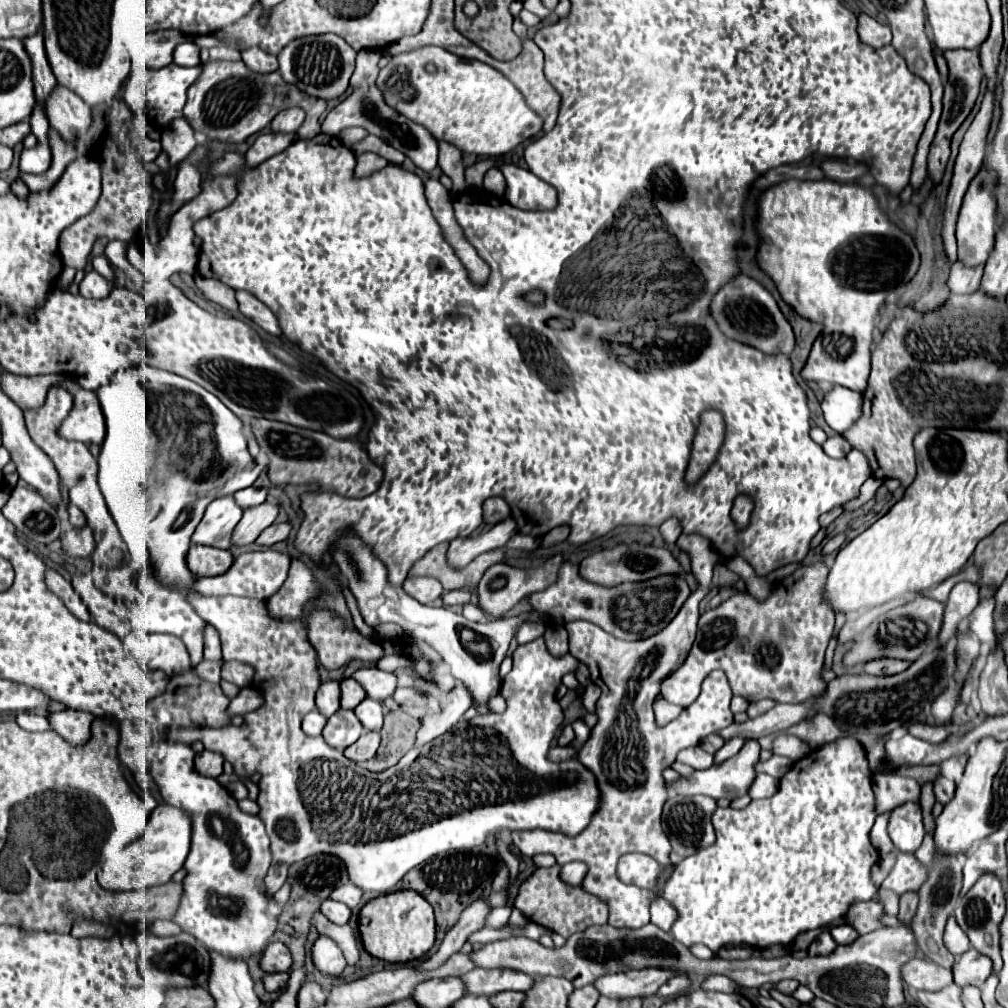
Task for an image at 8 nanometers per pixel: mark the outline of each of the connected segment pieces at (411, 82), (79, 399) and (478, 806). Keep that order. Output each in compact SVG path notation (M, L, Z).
M418 47L390 57L376 85L390 107L424 125L438 141L448 141L464 153L484 157L508 153L536 135L544 123L500 71L480 61L456 57L442 47Z
M76 391L72 413L62 423L60 435L86 445L104 441L104 413L100 409L96 391Z
M190 597L192 599L192 605L196 607L198 615L202 615L202 619L206 623L210 623L218 633L220 633L220 641L222 641L222 657L224 661L240 661L240 663L248 663L256 669L256 675L254 679L260 679L258 681L258 687L264 691L264 705L252 713L246 713L244 715L244 725L242 727L234 727L234 725L228 725L224 729L219 728L202 728L196 729L194 727L172 727L166 731L167 739L180 741L187 744L192 744L195 741L202 741L202 745L208 749L208 751L216 751L220 755L224 755L226 761L232 763L234 767L234 773L236 775L254 775L254 773L260 773L262 779L258 783L260 787L260 795L258 795L258 805L260 805L260 819L264 821L266 825L266 833L272 841L272 859L274 861L284 861L284 863L296 863L296 861L302 861L304 857L308 855L316 855L316 853L332 853L336 857L340 857L346 865L348 865L348 875L350 875L350 881L354 885L358 885L362 891L376 891L380 895L386 895L392 891L392 887L410 871L414 869L416 865L420 863L426 863L428 859L440 855L440 853L446 853L446 851L468 851L472 847L480 847L486 843L488 837L500 833L502 829L510 829L510 831L526 831L526 829L546 829L546 831L562 831L566 835L576 835L580 833L588 823L590 819L596 815L596 811L600 809L600 799L602 799L602 793L598 789L598 783L596 783L596 777L594 773L588 771L588 767L584 767L578 759L568 759L568 761L560 761L560 763L554 763L548 759L548 751L550 751L550 739L554 739L556 731L558 731L564 725L564 713L562 713L562 707L560 703L556 701L554 693L556 693L556 687L560 685L560 679L562 675L574 671L578 667L578 659L574 659L570 653L562 655L562 657L554 657L548 653L546 649L546 643L544 643L544 637L538 637L534 639L532 643L526 643L526 645L520 645L512 659L514 659L514 667L512 671L502 679L502 687L500 687L500 695L506 699L506 711L502 715L476 715L474 719L470 721L464 721L460 719L454 727L452 727L452 739L450 739L450 745L452 749L448 751L448 743L444 743L442 739L434 739L430 745L424 745L420 749L420 755L418 759L414 761L412 755L404 755L398 765L386 769L384 773L370 773L366 769L362 769L358 763L352 763L350 759L346 759L340 751L336 751L334 747L330 747L322 737L308 737L302 733L300 729L300 721L302 717L312 711L316 705L314 705L314 693L320 685L320 677L318 677L318 671L316 671L316 651L314 647L308 643L308 637L306 637L306 631L302 627L300 621L278 621L278 619L270 619L268 617L268 611L266 611L266 603L264 601L258 601L258 599L246 599L246 597Z

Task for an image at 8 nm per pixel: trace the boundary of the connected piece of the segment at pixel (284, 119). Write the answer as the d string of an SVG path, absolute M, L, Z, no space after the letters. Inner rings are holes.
M292 107L286 111L280 111L272 121L272 131L276 133L296 133L302 127L304 113L300 107Z

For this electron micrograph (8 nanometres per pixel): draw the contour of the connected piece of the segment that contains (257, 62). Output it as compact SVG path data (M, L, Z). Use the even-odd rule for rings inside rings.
M248 47L242 51L242 61L246 63L248 69L254 69L256 73L270 73L278 69L278 59L276 55L270 55L268 51L260 47Z

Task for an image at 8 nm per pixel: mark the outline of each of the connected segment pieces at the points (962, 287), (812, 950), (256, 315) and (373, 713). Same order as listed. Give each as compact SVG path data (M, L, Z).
M958 261L950 267L950 277L946 281L946 287L954 295L972 295L980 287L982 279L982 265L976 269L966 269Z
M822 931L814 941L812 945L808 947L808 955L828 955L836 949L836 941L832 939L832 935L828 931Z
M236 291L236 299L238 299L238 305L240 305L240 311L248 319L252 319L258 327L268 331L270 335L282 335L278 317L262 301L258 301L254 295L248 295L246 291Z
M366 697L356 709L356 717L364 725L366 731L380 731L382 729L382 703Z

